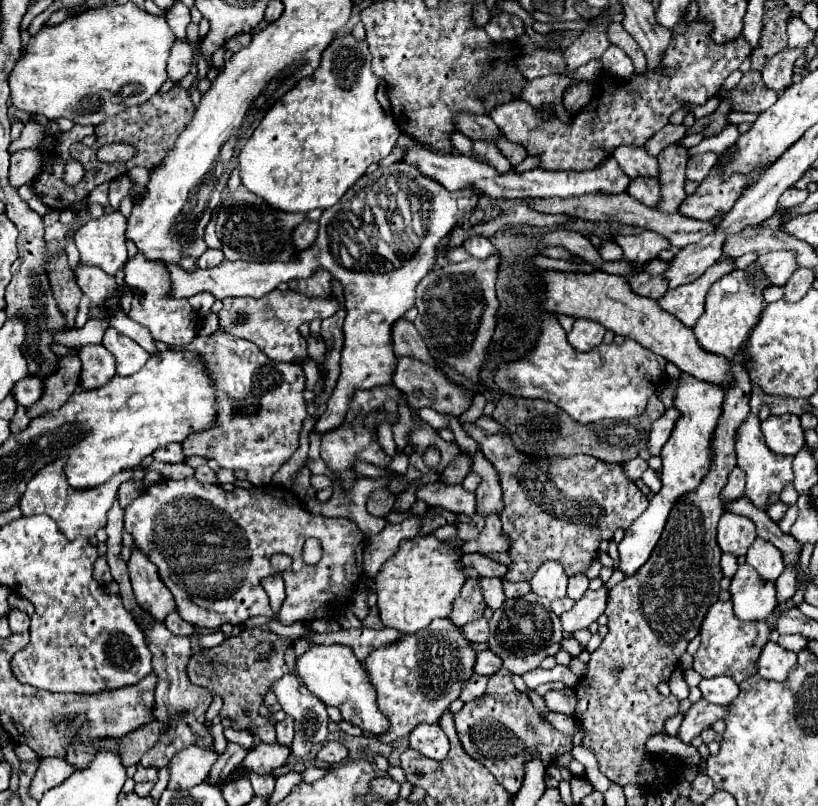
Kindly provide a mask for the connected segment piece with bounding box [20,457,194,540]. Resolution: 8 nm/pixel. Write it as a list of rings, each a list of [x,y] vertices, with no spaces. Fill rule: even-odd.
[[[67,457],[54,460],[52,464],[46,464],[30,482],[28,488],[20,500],[20,510],[24,516],[32,516],[32,514],[48,514],[60,528],[60,532],[64,536],[68,536],[68,540],[76,538],[76,536],[94,536],[96,530],[104,528],[106,524],[106,512],[112,508],[114,500],[116,500],[116,492],[120,488],[122,482],[133,478],[134,471],[145,470],[156,471],[164,479],[181,480],[194,475],[194,468],[182,462],[176,464],[162,463],[161,461],[154,460],[149,465],[139,464],[131,469],[122,471],[110,480],[108,484],[96,486],[96,488],[72,488],[66,482],[66,474],[64,474],[64,466]]]

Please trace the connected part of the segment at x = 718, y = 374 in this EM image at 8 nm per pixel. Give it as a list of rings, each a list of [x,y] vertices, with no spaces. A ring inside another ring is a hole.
[[[602,270],[590,272],[590,274],[566,274],[566,272],[544,272],[544,302],[542,306],[552,314],[566,314],[572,318],[588,318],[604,328],[632,338],[640,342],[644,348],[664,356],[668,362],[676,364],[682,372],[692,374],[698,380],[716,384],[716,386],[730,386],[732,384],[732,372],[730,372],[730,360],[724,360],[724,356],[712,356],[712,352],[704,352],[700,348],[692,328],[686,328],[680,320],[676,320],[672,314],[664,312],[656,300],[642,298],[630,290],[630,284],[624,276],[614,276]]]

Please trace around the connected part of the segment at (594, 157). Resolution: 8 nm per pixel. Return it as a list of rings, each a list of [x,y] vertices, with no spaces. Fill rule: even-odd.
[[[684,12],[684,16],[680,16],[680,24],[672,28],[672,44],[664,50],[660,68],[646,68],[644,74],[634,72],[628,80],[610,80],[608,72],[600,72],[592,102],[576,112],[568,122],[562,122],[554,114],[544,118],[540,108],[532,108],[528,102],[518,100],[498,106],[490,118],[510,142],[522,144],[528,156],[538,156],[542,170],[592,170],[612,156],[618,146],[642,148],[646,140],[664,128],[668,118],[684,104],[704,104],[716,96],[724,80],[752,54],[752,46],[742,34],[728,44],[716,44],[710,34],[712,24],[700,18],[688,22]]]

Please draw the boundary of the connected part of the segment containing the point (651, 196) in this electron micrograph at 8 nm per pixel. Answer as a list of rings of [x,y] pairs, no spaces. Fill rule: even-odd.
[[[636,178],[628,186],[628,194],[636,198],[638,202],[646,204],[648,208],[658,208],[658,202],[662,200],[660,196],[660,184],[656,178]]]

